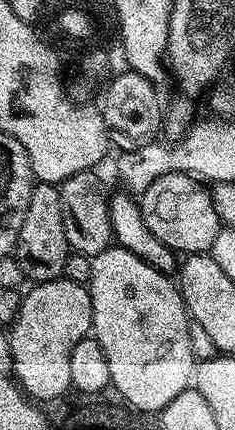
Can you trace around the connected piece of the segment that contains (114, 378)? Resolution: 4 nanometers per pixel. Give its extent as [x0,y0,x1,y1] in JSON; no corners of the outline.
[87,245,195,413]

